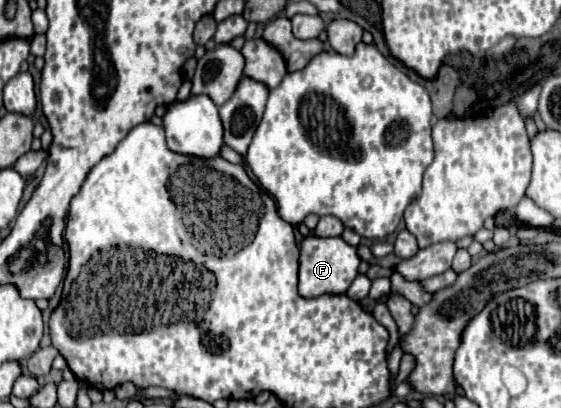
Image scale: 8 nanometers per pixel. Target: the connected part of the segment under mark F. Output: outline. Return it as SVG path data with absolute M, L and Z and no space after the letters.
M309 236L301 244L301 270L299 270L299 294L303 298L315 298L323 294L345 294L357 276L359 256L353 246L339 238L317 238Z

